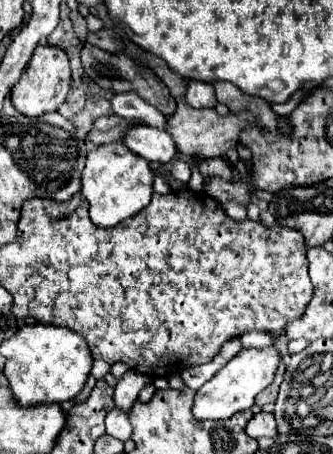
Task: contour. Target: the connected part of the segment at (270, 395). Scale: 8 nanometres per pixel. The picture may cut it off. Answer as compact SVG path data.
M280 365L278 367L278 371L276 371L276 377L274 377L274 381L272 381L272 385L268 387L268 389L264 389L258 397L256 397L256 405L266 405L266 403L274 403L276 401L276 395L278 395L278 387L280 387L280 383L282 383L282 379L284 379L284 371L286 371L286 365Z

